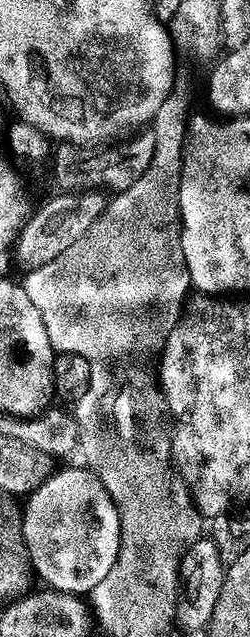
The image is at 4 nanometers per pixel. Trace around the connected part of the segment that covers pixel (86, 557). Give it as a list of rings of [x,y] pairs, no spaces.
[[[67,467],[50,474],[43,484],[26,496],[27,507],[25,503],[22,508],[23,544],[27,547],[34,574],[38,578],[40,575],[43,583],[51,589],[55,588],[55,575],[63,575],[63,571],[99,571],[103,559],[117,561],[119,519],[111,519],[111,515],[119,515],[115,503],[103,482],[90,469],[79,467]]]

